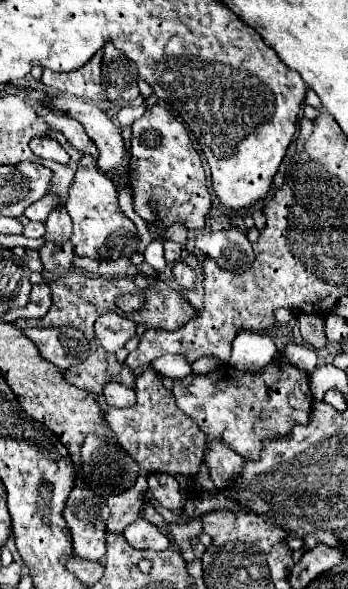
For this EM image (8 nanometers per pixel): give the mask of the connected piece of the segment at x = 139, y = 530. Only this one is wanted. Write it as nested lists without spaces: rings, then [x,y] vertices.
[[[138,519],[132,525],[128,525],[124,529],[124,537],[128,539],[128,543],[136,549],[154,549],[154,551],[162,551],[168,549],[172,543],[170,539],[150,521],[146,519]]]

